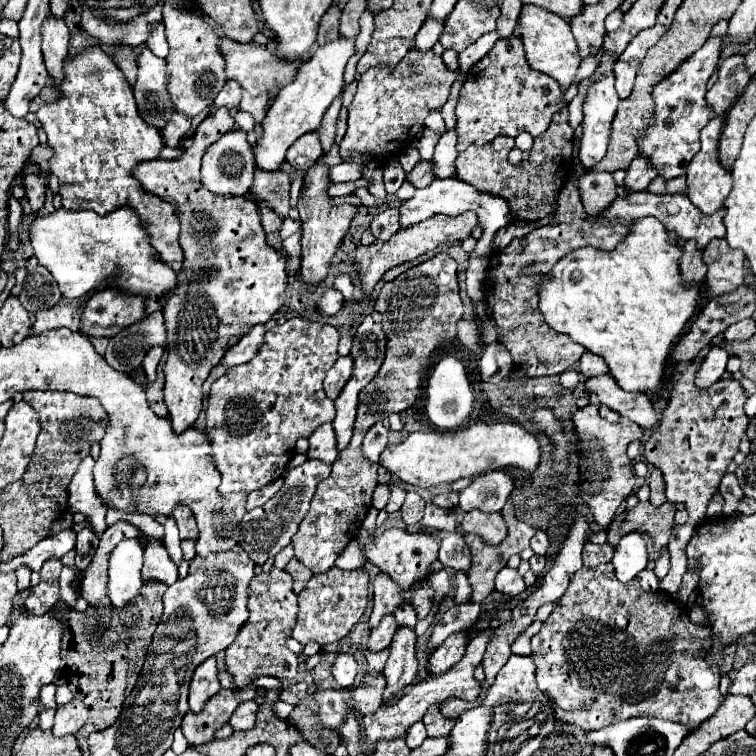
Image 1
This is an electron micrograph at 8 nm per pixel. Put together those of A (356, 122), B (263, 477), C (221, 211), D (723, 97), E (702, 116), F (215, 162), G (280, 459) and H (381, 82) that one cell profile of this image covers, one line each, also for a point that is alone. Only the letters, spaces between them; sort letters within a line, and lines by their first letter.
A H
B G
C
D
E
F

